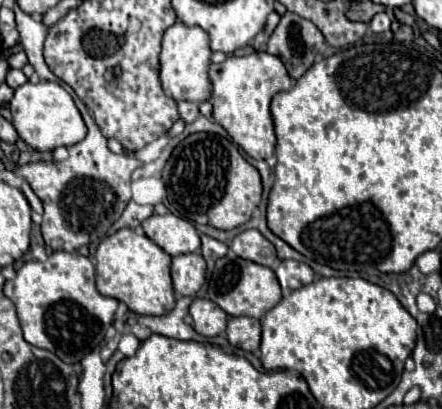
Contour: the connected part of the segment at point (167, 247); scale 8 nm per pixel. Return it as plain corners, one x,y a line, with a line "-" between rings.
153,214
141,226
143,226
145,236
151,238
169,256
189,254
189,252
199,250
199,246
201,246
195,226
179,216

